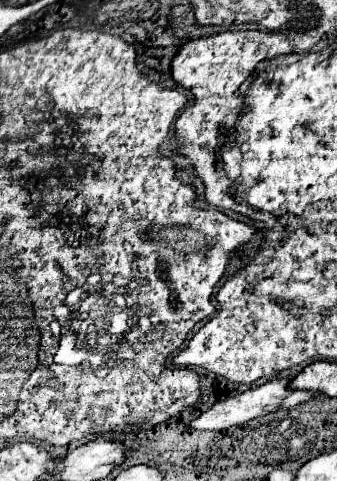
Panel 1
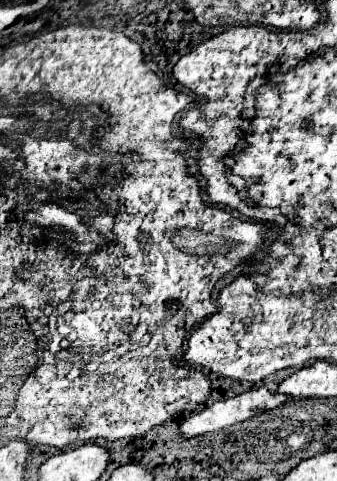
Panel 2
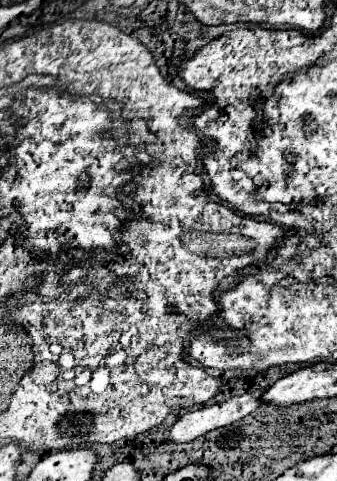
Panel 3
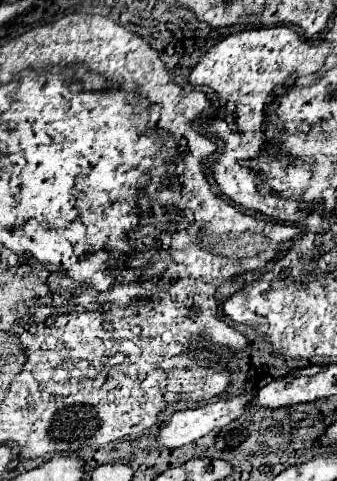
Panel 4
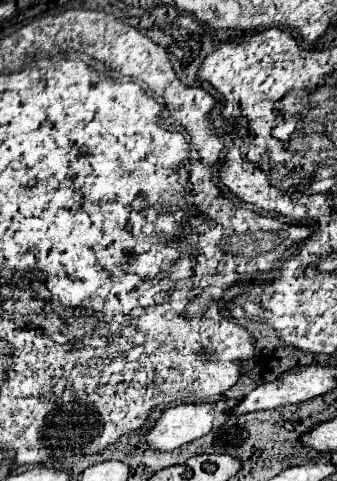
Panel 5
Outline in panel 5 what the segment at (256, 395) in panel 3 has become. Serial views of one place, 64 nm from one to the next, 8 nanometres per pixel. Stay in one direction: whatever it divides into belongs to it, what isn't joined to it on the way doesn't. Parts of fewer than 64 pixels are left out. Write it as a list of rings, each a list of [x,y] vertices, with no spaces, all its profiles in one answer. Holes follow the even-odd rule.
[[[220,398],[218,402],[206,402],[206,404],[182,404],[182,406],[174,406],[162,412],[160,420],[156,422],[156,426],[146,434],[146,442],[156,448],[156,450],[174,450],[182,444],[194,442],[196,438],[202,438],[204,434],[208,434],[212,428],[222,426],[228,420],[228,412],[232,412],[232,408],[238,404],[240,400],[226,400]]]

